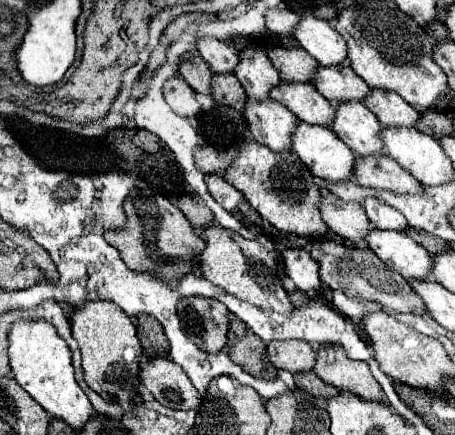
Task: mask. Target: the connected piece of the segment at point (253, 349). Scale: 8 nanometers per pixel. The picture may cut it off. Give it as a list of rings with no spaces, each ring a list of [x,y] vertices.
[[[235,315],[229,317],[231,329],[229,329],[229,357],[233,363],[241,365],[249,375],[265,379],[267,377],[267,345],[251,333]]]

